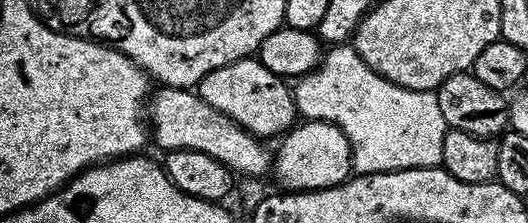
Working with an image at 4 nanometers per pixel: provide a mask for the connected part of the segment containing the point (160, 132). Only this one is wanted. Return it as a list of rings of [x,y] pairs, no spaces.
[[[158,86],[147,103],[147,123],[151,128],[151,139],[162,147],[162,152],[198,151],[215,157],[241,175],[265,175],[271,171],[271,151],[264,147],[262,140],[243,129],[231,117],[219,113],[212,105],[207,105],[196,90],[184,87]]]

